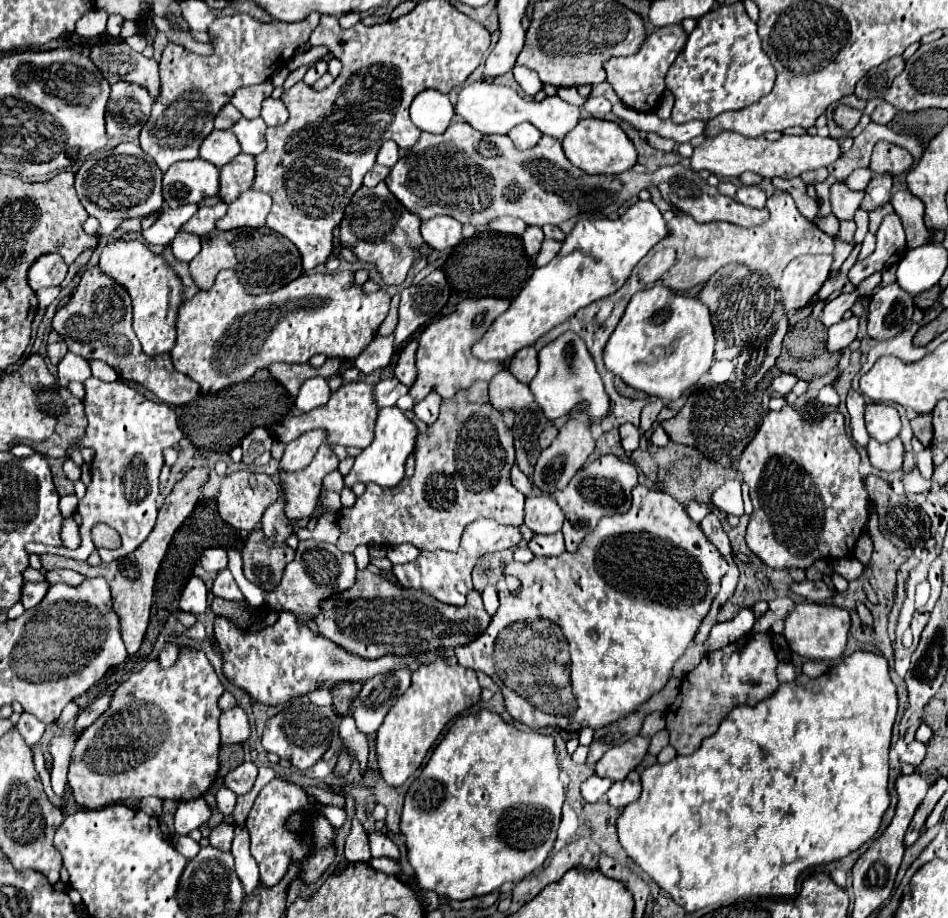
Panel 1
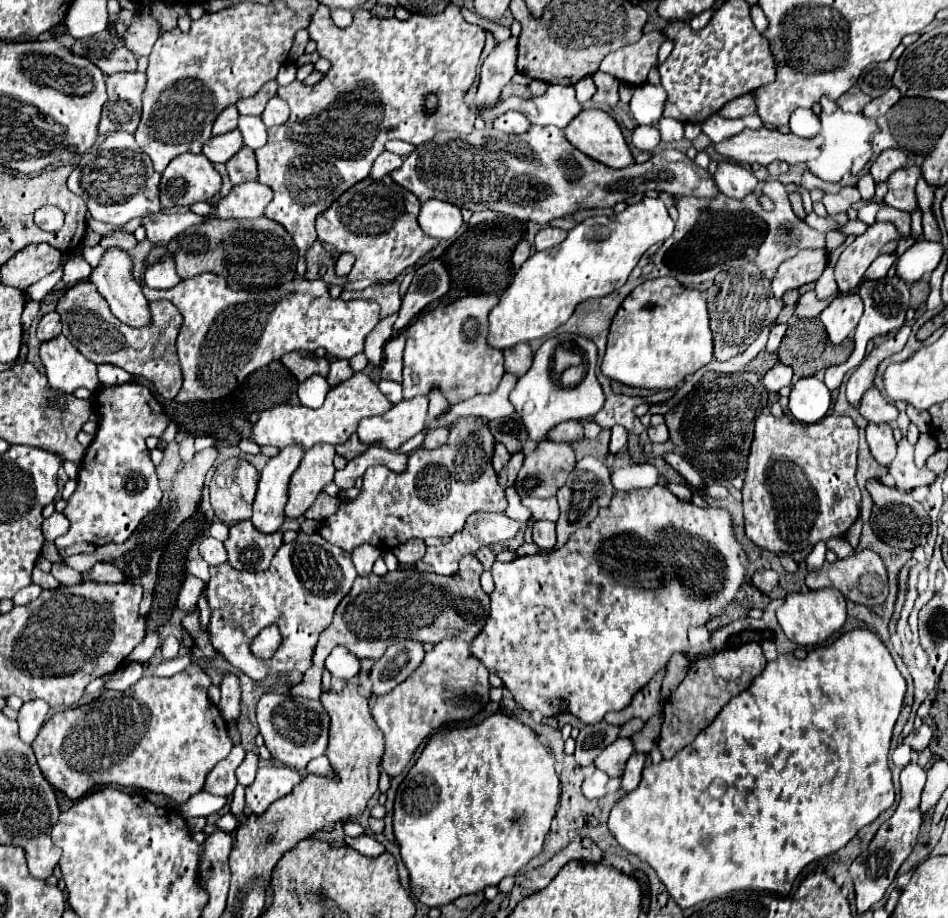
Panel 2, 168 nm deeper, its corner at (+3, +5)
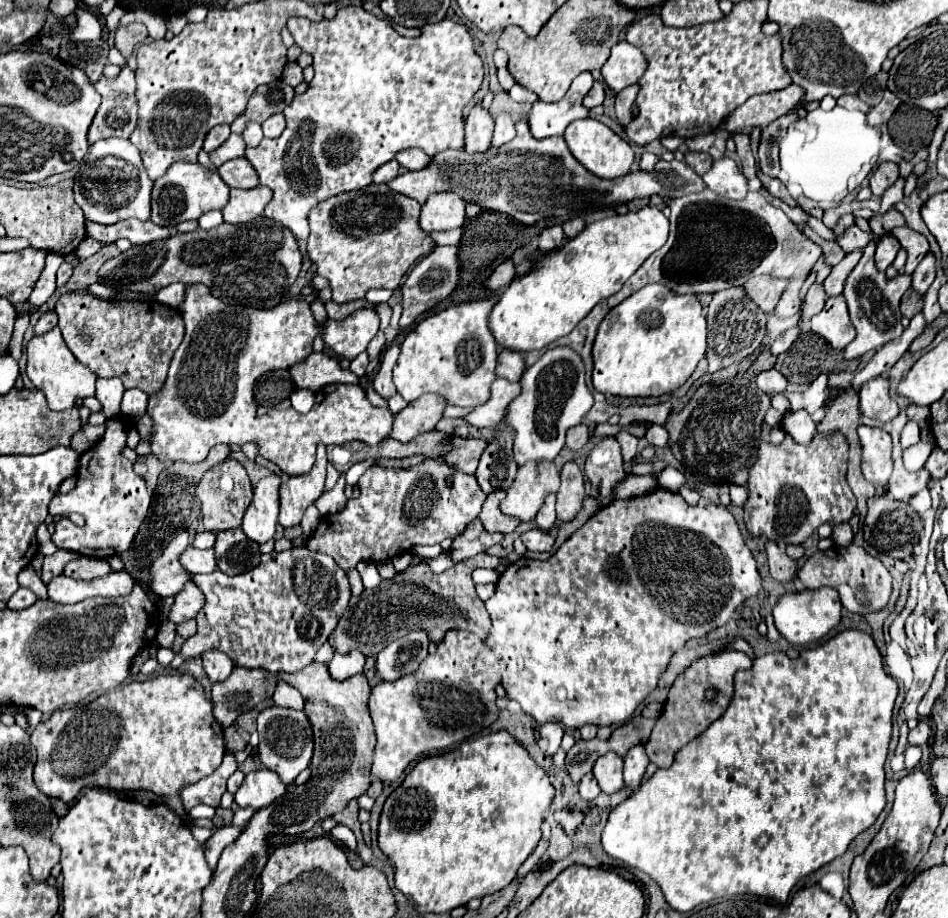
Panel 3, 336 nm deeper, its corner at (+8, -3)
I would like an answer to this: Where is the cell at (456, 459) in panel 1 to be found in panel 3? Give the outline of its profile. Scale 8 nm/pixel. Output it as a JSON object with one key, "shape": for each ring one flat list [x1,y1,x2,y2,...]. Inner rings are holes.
{"shape":[[424,461,410,469,382,469,372,467,368,469,360,481,360,497,350,499,340,513,328,515,320,519,318,529,308,539,306,547,318,553,330,555,344,571,356,567,358,561,390,561,392,557,412,549,416,545,434,545,442,543,446,537,456,537,466,529,470,521,474,521,482,509,486,493,480,489,476,477,464,475,448,467,444,461]]}

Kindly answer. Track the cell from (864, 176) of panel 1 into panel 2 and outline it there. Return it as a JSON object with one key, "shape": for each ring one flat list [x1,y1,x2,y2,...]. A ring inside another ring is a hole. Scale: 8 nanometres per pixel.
{"shape":[[869,173,863,175,863,177,857,181,857,189,859,189,859,193,861,193,863,199,871,199,873,193,875,193,875,181,873,181,873,177,871,177]]}

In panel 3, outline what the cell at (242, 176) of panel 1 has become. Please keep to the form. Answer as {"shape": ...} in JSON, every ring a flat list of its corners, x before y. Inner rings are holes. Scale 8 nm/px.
{"shape":[[246,157,226,161,224,165,218,167,218,175,224,179,228,187,238,187,238,189,252,189,258,185,256,171,252,163]]}

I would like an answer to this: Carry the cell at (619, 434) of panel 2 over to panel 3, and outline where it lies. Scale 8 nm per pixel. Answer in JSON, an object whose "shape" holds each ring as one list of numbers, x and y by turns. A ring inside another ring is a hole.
{"shape":[[614,437,602,439,586,457,584,463,584,475,592,483,590,497,596,499,598,507,610,505,612,489,626,477,624,461,620,455,620,445]]}

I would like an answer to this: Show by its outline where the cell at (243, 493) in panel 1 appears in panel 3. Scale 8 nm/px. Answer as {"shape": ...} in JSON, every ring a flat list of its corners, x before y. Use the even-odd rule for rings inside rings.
{"shape":[[228,459,220,465,208,469,202,481,196,485,196,495,202,501,202,523,206,531,226,531,240,527,244,511,252,501,252,485,242,463]]}

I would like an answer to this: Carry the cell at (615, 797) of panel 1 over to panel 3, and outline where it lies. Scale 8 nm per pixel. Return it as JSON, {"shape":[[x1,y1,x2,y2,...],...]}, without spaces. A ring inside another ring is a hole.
{"shape":[[636,745,628,751,628,755,624,757,624,783,628,787,638,787,642,781,642,775,646,773,648,767,648,755,644,751,642,745]]}

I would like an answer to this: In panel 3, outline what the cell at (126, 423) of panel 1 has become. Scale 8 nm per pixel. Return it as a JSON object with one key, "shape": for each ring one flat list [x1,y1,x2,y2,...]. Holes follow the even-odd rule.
{"shape":[[108,419,104,437,80,455,78,465,78,485,68,495,56,495,50,501,50,511,54,515,56,533,52,541,66,551,76,551,86,557,112,557,124,553,132,547,132,541,144,523,152,495,146,489,146,481,134,473,132,461,128,461,120,451,126,445,126,423,122,419],[70,513,80,513,84,525,78,527,70,521]]}

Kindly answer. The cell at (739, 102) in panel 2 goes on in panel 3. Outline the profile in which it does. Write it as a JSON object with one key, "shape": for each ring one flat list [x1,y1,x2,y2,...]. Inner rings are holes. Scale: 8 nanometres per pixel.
{"shape":[[790,85,780,91,754,95,742,107,738,107,722,125,722,129,736,133,736,131,750,131,752,127,766,127,782,115,790,111,798,111,802,107,804,89,800,85]]}

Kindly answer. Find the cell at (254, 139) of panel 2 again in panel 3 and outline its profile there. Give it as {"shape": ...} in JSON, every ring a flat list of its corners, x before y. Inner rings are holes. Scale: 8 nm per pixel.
{"shape":[[248,123,248,127,244,129,244,141,248,147,256,147,260,141,262,141,262,127,258,123]]}

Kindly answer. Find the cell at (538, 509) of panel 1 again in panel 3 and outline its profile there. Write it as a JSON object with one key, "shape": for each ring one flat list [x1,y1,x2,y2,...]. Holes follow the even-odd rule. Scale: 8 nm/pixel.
{"shape":[[550,493,544,501,544,505,540,507,538,515,536,515,536,523,540,529,550,529,556,521,556,511,554,511,554,503,556,503,556,495]]}

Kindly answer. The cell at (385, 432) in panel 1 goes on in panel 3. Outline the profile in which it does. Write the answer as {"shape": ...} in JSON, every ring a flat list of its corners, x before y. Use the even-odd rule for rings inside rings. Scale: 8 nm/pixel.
{"shape":[[426,393,424,397,408,403,406,409,394,415,392,439,408,443,422,433,432,431,436,423,442,419,446,405,448,403,440,395,434,395,434,393]]}

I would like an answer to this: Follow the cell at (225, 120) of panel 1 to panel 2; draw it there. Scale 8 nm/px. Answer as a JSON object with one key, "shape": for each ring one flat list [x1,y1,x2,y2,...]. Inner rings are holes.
{"shape":[[229,105,229,109,225,109,221,115,217,115,217,121,213,125,213,135,223,135,223,133,237,129,237,119,239,119,237,107]]}

